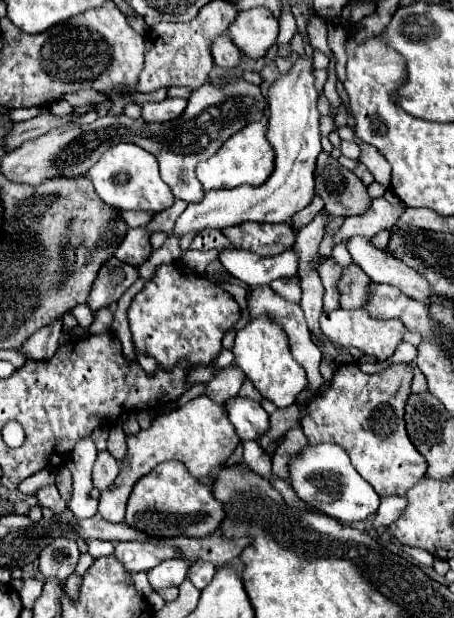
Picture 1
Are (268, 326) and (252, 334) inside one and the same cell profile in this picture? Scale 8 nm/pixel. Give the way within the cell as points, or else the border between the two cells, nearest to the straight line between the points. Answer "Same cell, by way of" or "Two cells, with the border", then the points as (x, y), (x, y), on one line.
Same cell, by way of (255, 327)

